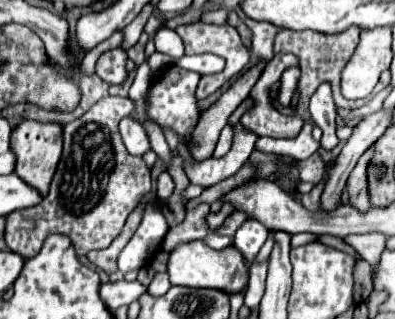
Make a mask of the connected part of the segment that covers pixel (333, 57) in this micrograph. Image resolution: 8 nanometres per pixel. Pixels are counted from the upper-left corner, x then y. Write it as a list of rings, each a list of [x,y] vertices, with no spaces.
[[[349,26],[345,34],[317,34],[313,30],[281,30],[275,38],[275,54],[279,52],[291,52],[299,58],[301,66],[301,80],[299,80],[299,92],[301,92],[301,102],[307,102],[307,96],[311,96],[319,84],[329,82],[333,88],[333,100],[337,108],[357,108],[361,104],[357,102],[345,102],[345,98],[339,92],[339,72],[345,66],[347,60],[347,50],[353,50],[353,40],[357,40],[357,26]]]

